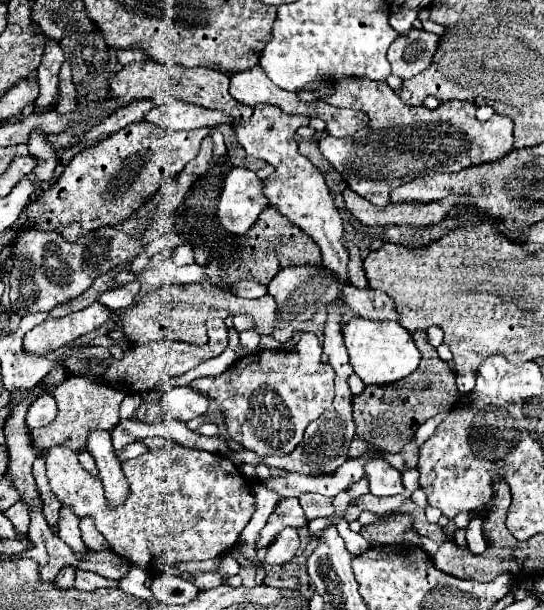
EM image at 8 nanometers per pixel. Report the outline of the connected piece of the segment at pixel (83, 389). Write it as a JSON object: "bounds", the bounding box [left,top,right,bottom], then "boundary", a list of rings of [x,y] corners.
{"bounds":[31,376,125,456],"boundary":[[[69,376],[63,384],[59,384],[55,388],[53,396],[55,396],[57,408],[59,408],[57,418],[45,428],[31,430],[35,456],[47,454],[53,446],[67,446],[73,452],[87,450],[85,448],[85,438],[89,436],[89,430],[111,432],[119,424],[119,406],[125,398],[123,392],[113,390],[109,386],[99,386],[85,376]]]}

